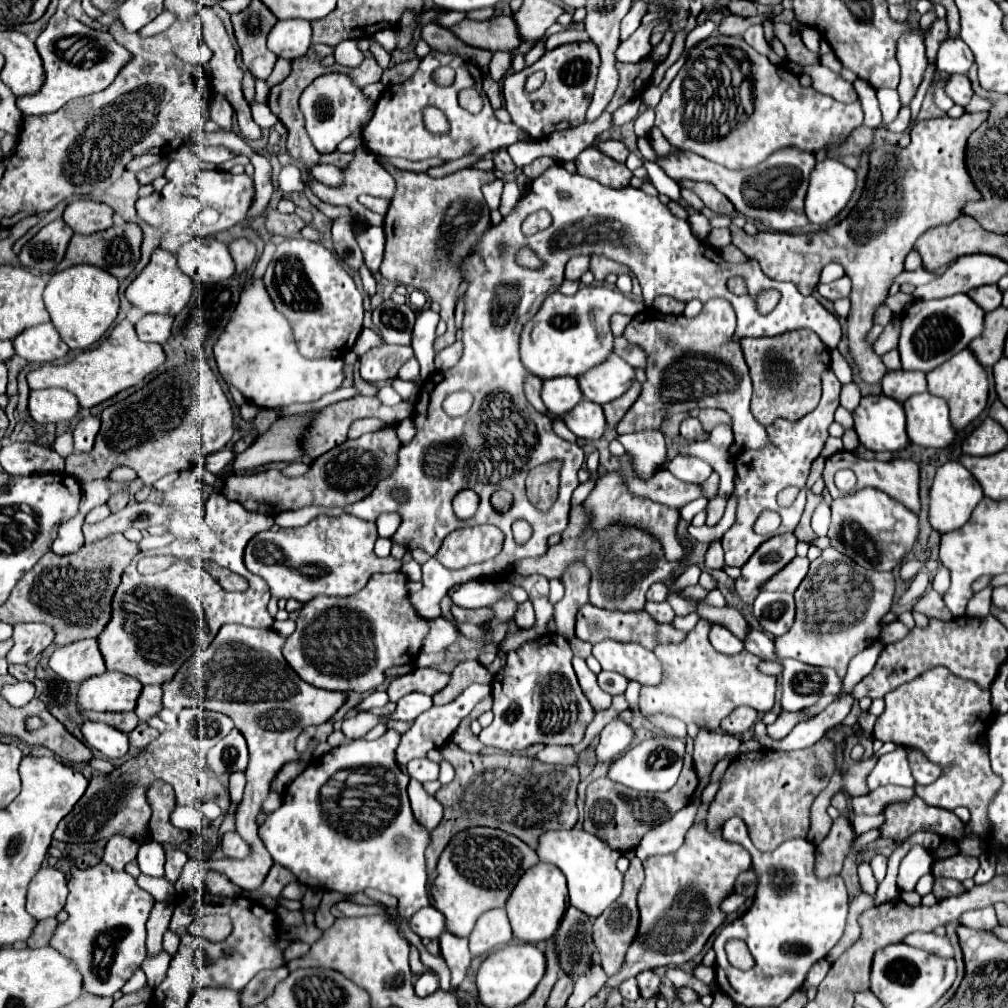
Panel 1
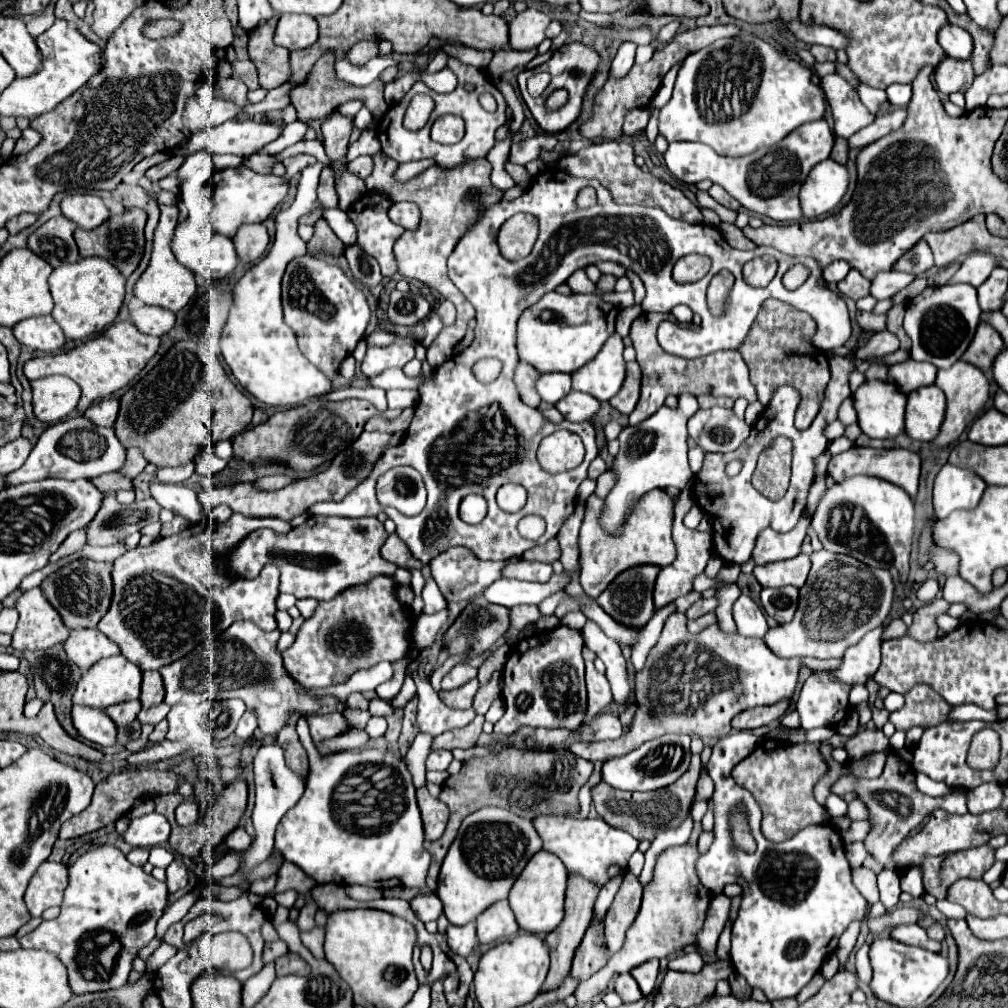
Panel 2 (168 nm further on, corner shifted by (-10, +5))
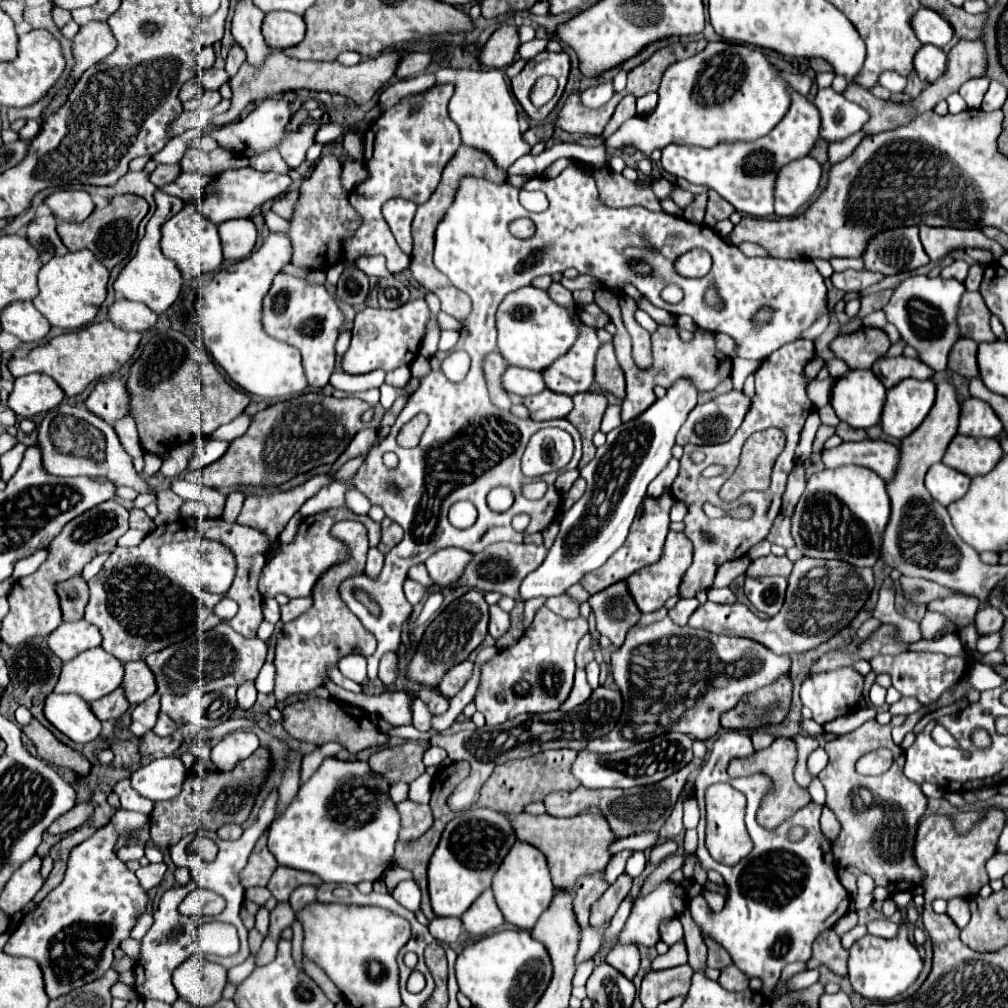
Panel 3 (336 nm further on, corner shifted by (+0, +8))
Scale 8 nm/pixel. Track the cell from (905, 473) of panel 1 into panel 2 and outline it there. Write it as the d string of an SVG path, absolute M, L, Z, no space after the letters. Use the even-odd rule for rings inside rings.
M851 447L839 455L833 455L827 467L829 477L833 477L837 483L855 477L855 475L871 475L885 479L889 483L899 485L905 489L911 497L917 495L919 487L919 473L921 473L921 457L909 449L871 449L871 447Z

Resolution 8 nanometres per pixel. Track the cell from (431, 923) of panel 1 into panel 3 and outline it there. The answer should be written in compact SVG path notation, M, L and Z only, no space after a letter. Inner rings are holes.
M415 880L399 882L393 896L395 896L395 900L397 900L401 906L405 906L407 910L411 910L411 912L417 912L417 910L419 910L421 892L419 892L419 886L415 884Z

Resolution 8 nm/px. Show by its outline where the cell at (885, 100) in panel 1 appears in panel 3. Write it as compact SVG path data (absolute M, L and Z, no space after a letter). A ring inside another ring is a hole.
M881 72L879 84L885 86L885 88L889 88L893 94L897 94L897 92L903 92L903 88L907 84L907 78L899 76L897 72Z

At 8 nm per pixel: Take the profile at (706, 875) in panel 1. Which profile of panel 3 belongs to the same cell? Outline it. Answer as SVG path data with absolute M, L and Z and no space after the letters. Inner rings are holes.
M669 880L661 882L661 886L649 896L635 900L635 906L619 934L619 942L655 946L659 942L661 920L679 916L685 904L687 894L683 886L673 884Z

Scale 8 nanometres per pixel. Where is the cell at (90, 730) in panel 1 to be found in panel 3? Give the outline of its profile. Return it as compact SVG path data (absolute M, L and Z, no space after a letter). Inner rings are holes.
M51 692L45 700L45 718L59 730L63 732L67 738L71 738L73 742L91 742L101 734L101 722L97 720L97 716L91 712L91 706L87 702L83 702L79 696L75 694L57 694Z

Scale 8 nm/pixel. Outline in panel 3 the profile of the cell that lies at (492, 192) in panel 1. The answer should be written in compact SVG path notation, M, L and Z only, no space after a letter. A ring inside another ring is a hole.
M441 68L435 72L437 84L453 84L455 94L449 100L449 116L461 130L461 140L467 146L487 152L497 166L507 170L517 158L531 152L531 144L523 140L517 122L517 106L501 70L467 70Z

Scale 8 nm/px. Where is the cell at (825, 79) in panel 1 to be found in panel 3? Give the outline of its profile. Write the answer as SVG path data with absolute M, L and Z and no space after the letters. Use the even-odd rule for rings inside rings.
M823 88L817 92L813 104L821 114L819 136L827 142L839 142L861 130L869 120L869 114L855 102L837 94L833 88Z

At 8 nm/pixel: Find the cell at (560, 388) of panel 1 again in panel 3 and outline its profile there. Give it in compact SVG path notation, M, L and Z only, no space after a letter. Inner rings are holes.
M509 366L503 372L503 388L511 394L517 394L517 396L525 398L525 396L531 396L535 392L545 390L545 382L543 382L541 372Z

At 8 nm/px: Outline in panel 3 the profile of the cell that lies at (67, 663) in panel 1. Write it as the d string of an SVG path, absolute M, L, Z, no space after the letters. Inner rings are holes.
M87 620L63 622L57 630L53 630L47 636L47 644L55 652L55 656L59 656L63 662L67 662L89 648L101 646L101 634Z

